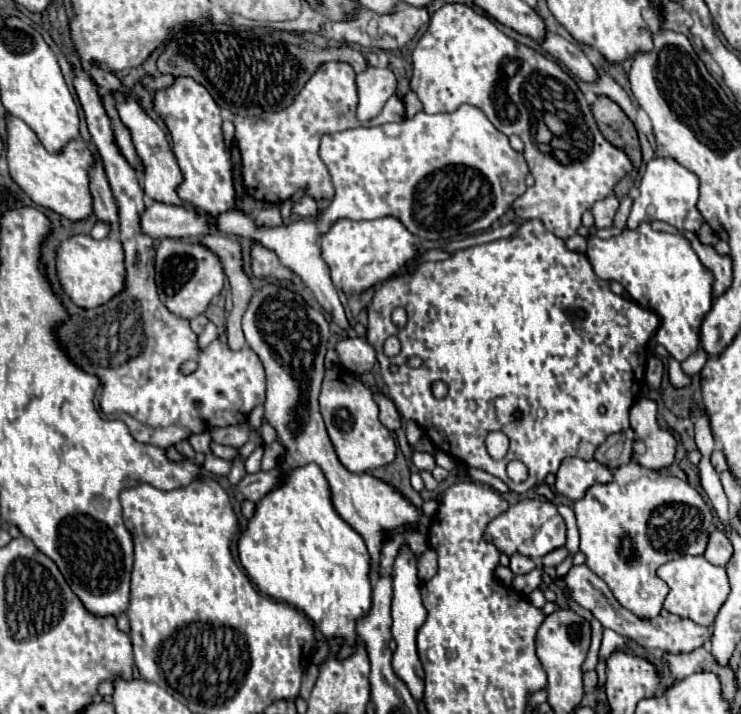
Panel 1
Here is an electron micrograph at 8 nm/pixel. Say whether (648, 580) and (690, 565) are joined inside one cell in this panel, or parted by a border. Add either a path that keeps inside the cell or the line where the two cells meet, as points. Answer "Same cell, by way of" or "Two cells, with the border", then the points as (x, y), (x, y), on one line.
Two cells, with the border (663, 608), (665, 598), (669, 593), (669, 587), (657, 576), (657, 570), (665, 562), (680, 559), (684, 555), (703, 555)

